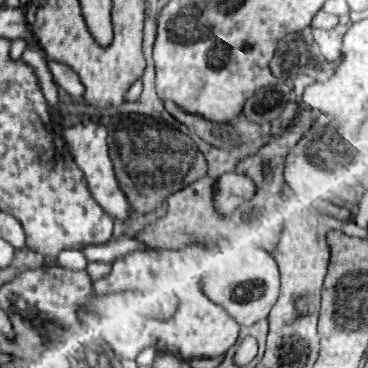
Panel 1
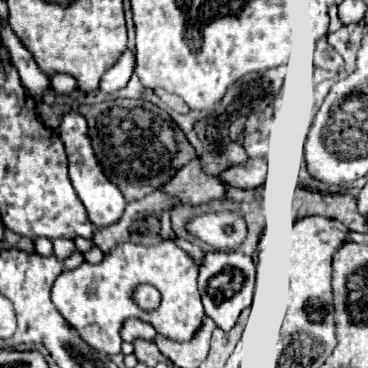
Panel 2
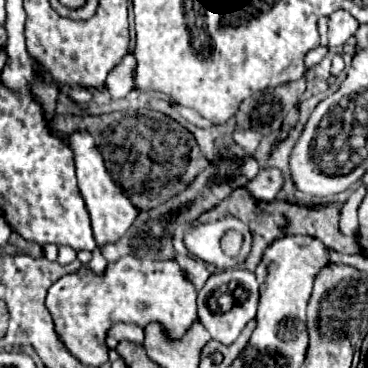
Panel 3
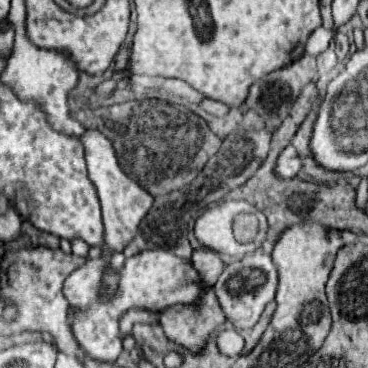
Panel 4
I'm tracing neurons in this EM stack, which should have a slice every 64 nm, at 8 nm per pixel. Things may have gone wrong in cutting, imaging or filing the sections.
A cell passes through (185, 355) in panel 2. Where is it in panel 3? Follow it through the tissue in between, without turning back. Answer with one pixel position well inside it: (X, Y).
(180, 358)

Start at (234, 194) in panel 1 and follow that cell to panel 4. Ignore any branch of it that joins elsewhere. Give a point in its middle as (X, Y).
(289, 164)

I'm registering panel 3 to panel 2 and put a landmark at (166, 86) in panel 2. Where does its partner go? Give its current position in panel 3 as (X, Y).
(175, 98)

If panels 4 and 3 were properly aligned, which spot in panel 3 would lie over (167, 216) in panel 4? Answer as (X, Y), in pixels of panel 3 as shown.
(156, 227)

